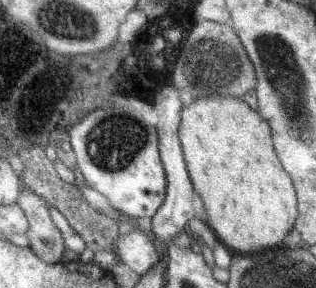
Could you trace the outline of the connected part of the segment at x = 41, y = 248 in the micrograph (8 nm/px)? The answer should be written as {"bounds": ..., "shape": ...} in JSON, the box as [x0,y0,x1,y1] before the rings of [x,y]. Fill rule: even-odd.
{"bounds":[16,188,65,263],"shape":[[[23,188],[16,205],[24,212],[29,223],[27,238],[30,249],[45,263],[63,262],[65,249],[62,234],[50,217],[50,209],[45,207],[41,197]]]}

